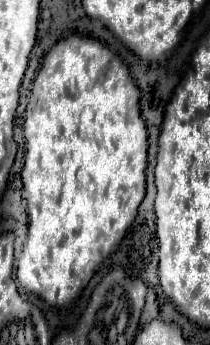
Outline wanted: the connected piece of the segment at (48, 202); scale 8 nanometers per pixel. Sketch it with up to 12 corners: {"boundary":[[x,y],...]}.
{"boundary":[[86,36],[24,116],[26,292],[74,302],[146,188],[140,88]]}

